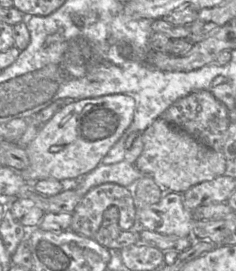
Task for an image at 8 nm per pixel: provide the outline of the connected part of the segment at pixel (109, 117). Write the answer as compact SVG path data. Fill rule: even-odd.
M109 94L68 103L40 127L36 137L25 147L29 165L26 169L18 172L28 183L42 179L56 179L66 186L101 164L103 157L130 126L134 113L135 100L127 94Z

